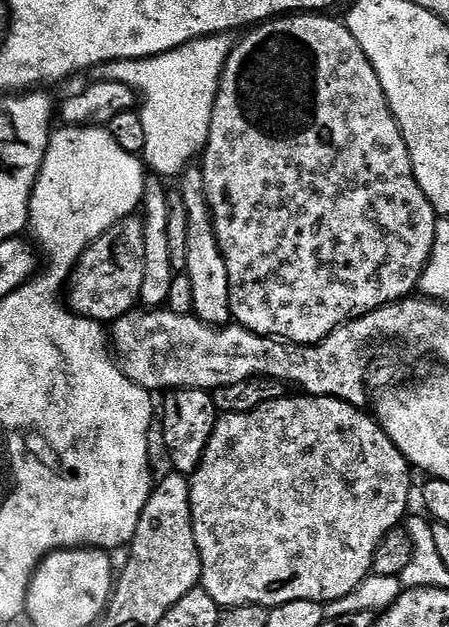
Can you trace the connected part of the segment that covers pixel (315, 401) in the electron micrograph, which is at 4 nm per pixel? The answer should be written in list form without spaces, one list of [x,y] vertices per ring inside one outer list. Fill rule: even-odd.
[[[287,395],[264,403],[260,407],[256,407],[247,413],[224,413],[219,416],[216,427],[212,431],[212,439],[208,439],[208,447],[204,451],[204,459],[200,463],[200,467],[190,477],[190,506],[192,507],[192,531],[196,535],[196,547],[200,551],[200,563],[202,564],[202,580],[200,588],[208,591],[208,595],[212,595],[212,599],[223,610],[235,609],[241,605],[263,605],[266,609],[274,609],[277,605],[284,603],[296,603],[297,601],[316,601],[319,603],[329,603],[336,599],[344,599],[344,595],[352,595],[352,591],[356,591],[356,587],[360,587],[360,583],[364,583],[366,577],[371,576],[374,567],[374,556],[376,555],[376,547],[380,547],[380,539],[384,539],[384,535],[388,535],[388,531],[399,528],[403,524],[404,518],[408,511],[406,508],[410,505],[410,473],[412,474],[412,466],[406,462],[404,455],[394,446],[392,439],[388,439],[388,435],[382,430],[381,425],[365,408],[357,405],[350,405],[346,401],[341,401],[335,397],[312,397],[309,395]]]

